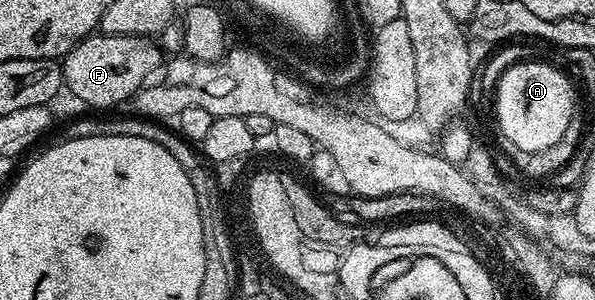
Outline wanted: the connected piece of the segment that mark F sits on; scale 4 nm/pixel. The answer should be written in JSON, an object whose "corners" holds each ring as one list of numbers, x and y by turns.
{"corners":[[96,32,83,38,71,52,64,55,64,86,78,101,97,106,100,109,97,111,104,112,107,106,120,106,127,98,128,101,135,99,140,87,161,69,160,58,162,51,153,39]]}

